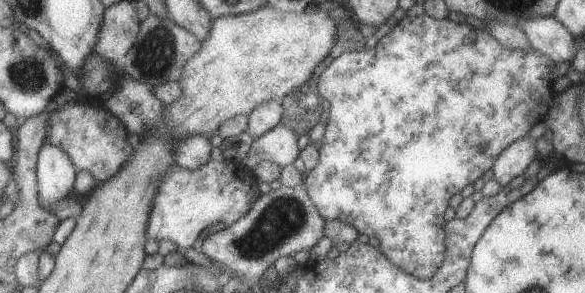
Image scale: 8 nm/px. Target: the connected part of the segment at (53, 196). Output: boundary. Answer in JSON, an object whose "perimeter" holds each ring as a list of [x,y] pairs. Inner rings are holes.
{"perimeter":[[[44,140],[37,156],[38,202],[42,208],[52,207],[74,189],[76,172],[70,155]]]}

